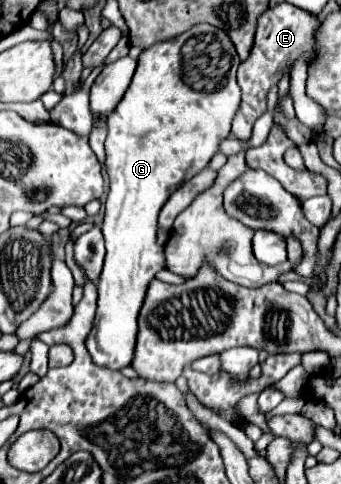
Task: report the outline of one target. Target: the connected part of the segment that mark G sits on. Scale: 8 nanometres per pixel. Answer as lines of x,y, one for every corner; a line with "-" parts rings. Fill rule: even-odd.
196,24
176,38
156,42
150,48
142,50
142,54
138,56
136,74
124,98
108,116
106,170
110,174
110,192
102,224
102,234
106,240
106,260
98,282
98,310
94,326
86,338
86,348
96,366
122,370
124,366
130,366
134,358
138,312
144,304
150,280
156,276
156,272
164,270
166,262
164,248
156,244
158,212
172,194
172,188
180,186
186,180
188,168
190,178
198,174
216,154
216,146
220,146
220,142
228,138
230,122
238,112
242,100
240,86
236,82
238,64
240,58
236,54
236,48
224,30
210,24

